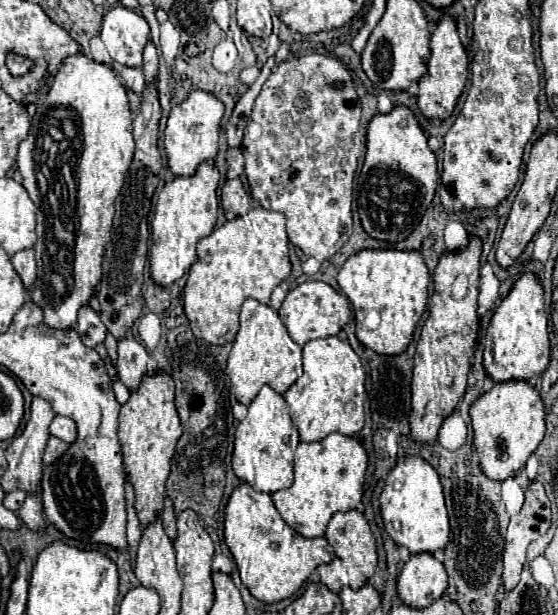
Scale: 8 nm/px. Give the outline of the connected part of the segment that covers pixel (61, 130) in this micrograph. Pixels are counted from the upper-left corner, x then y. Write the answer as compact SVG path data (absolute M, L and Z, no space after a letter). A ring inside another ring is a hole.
M85 54L69 56L69 60L61 64L57 76L51 80L49 92L35 106L37 114L31 120L31 130L19 144L17 154L23 186L37 206L37 242L33 248L37 258L37 284L31 288L31 298L35 304L41 304L45 324L71 328L77 322L77 308L89 302L101 280L101 256L109 242L109 228L115 212L113 202L133 158L133 120L121 80L109 66L91 62Z

